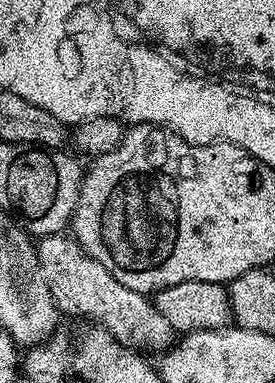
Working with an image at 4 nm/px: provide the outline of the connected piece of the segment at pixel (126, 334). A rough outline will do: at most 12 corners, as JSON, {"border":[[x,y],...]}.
{"border":[[70,235],[42,237],[62,313],[124,346],[171,347],[154,299],[121,286]]}

